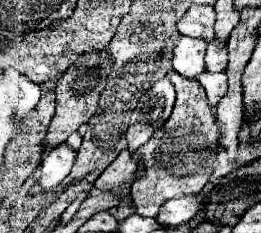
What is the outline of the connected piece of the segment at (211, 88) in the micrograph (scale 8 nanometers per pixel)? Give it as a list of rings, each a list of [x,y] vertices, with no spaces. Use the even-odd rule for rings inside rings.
[[[205,72],[197,78],[201,82],[201,86],[205,88],[207,92],[207,100],[209,100],[209,106],[217,106],[217,102],[225,96],[227,92],[227,76],[225,74],[211,74],[211,72]]]

